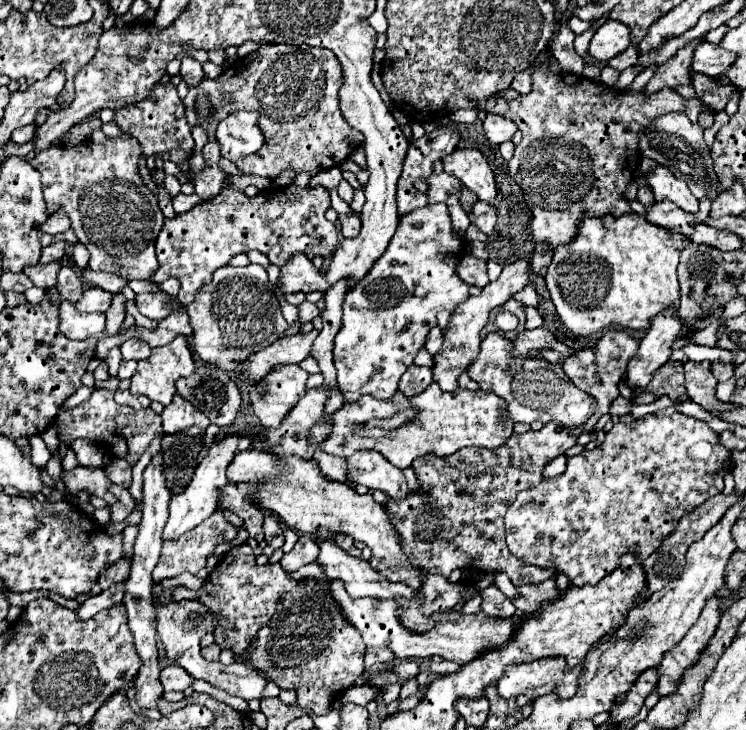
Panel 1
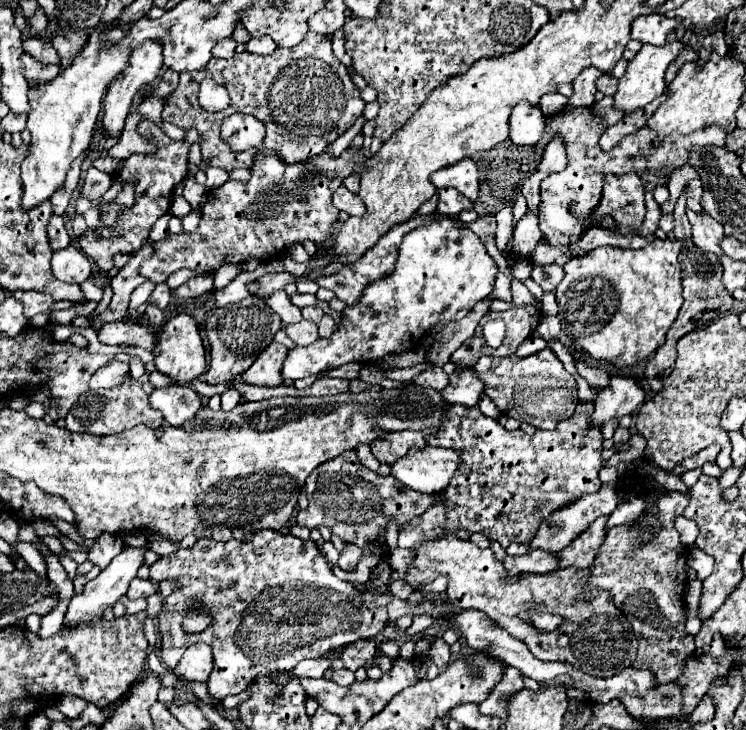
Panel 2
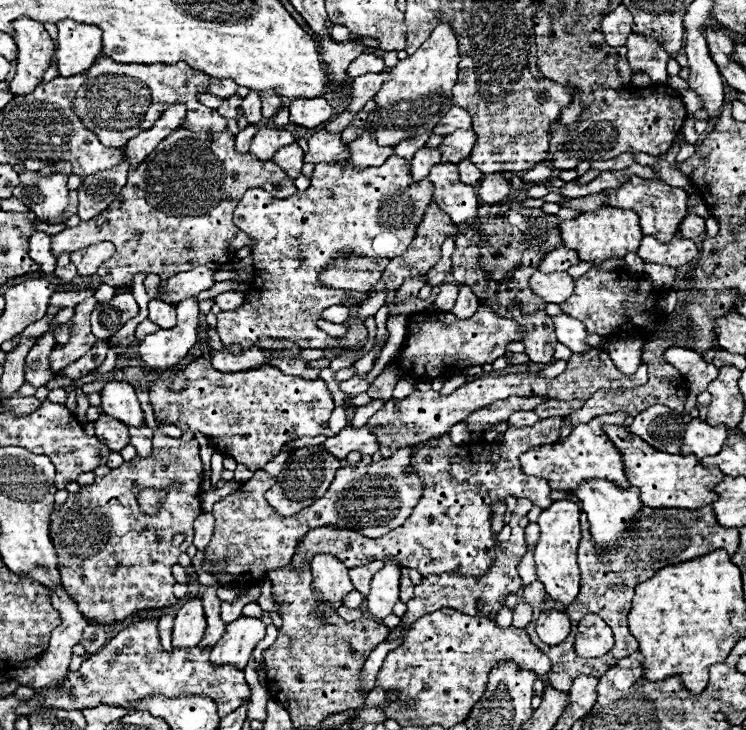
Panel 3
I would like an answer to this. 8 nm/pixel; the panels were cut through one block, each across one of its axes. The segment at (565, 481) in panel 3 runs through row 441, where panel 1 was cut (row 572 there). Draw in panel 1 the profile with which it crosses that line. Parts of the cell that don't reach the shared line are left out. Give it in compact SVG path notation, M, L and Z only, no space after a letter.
M674 408L638 418L632 426L618 422L598 448L568 458L564 474L544 478L536 488L522 490L516 496L504 516L508 548L528 564L564 572L574 586L598 584L618 566L622 554L636 552L640 562L646 560L686 512L720 494L724 488L722 478L730 470L728 460L730 452L706 422L684 416Z

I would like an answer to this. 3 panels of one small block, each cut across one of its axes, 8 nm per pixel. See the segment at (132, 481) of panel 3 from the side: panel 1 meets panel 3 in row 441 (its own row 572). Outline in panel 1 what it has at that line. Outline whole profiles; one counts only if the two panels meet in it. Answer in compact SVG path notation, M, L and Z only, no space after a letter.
M214 512L212 516L208 516L208 520L200 522L196 528L192 528L192 532L186 532L184 536L180 536L178 540L170 540L162 546L162 556L152 572L152 578L154 582L158 584L162 578L172 578L172 576L178 576L180 572L184 570L190 570L192 574L196 574L198 570L204 568L206 564L206 558L216 550L218 544L224 544L224 542L232 542L234 538L238 536L238 528L234 524L230 524L222 512Z

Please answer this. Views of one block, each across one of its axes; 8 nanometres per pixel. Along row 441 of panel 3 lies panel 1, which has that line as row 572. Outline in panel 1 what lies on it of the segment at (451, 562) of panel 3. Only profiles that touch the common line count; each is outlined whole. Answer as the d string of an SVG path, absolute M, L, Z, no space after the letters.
M548 422L538 432L528 430L526 434L512 434L508 438L508 444L502 444L502 448L462 448L460 452L454 452L452 456L444 458L418 456L412 462L412 468L418 476L418 490L408 494L404 500L390 500L386 504L388 518L402 536L404 554L410 558L414 566L422 566L424 570L442 576L450 576L454 568L474 568L480 572L492 570L506 572L512 584L516 586L540 584L548 578L556 578L556 572L524 564L522 560L516 560L516 556L512 556L504 540L504 512L508 510L508 504L512 504L520 490L528 490L540 484L540 480L544 478L544 466L556 456L564 454L568 448L572 448L584 430L586 426L564 428L562 424Z

